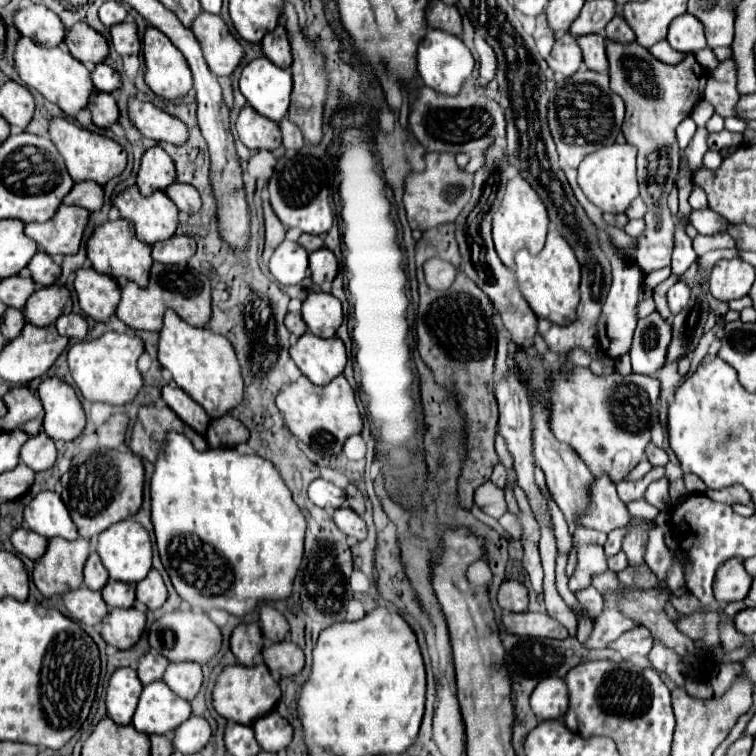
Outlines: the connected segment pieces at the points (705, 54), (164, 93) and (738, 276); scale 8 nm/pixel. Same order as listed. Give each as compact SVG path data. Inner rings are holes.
M709 48L698 51L696 53L696 56L701 66L709 71L714 70L720 63L713 53L713 50Z
M147 26L143 36L145 82L165 100L177 100L191 92L193 78L187 60L157 28Z
M733 258L733 260L719 260L715 264L709 286L713 298L729 302L733 298L749 294L753 282L755 282L755 268L741 258Z

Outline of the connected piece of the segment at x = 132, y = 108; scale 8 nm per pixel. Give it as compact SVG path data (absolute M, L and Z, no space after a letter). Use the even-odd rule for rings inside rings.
M137 98L129 100L129 118L143 136L157 142L183 146L189 138L189 130L179 118L159 110L151 102L141 102Z

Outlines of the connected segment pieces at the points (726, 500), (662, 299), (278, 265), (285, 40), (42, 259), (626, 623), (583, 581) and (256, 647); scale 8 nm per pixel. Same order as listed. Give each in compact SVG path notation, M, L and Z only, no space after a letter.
M733 484L731 488L721 488L721 490L707 490L705 492L711 500L723 502L723 504L749 504L751 496L747 496L747 490L741 484Z
M671 274L665 282L661 282L655 290L653 290L653 298L655 298L655 304L657 304L657 312L663 316L663 318L669 318L671 312L669 312L669 306L667 306L667 290L679 280L677 274Z
M283 240L269 260L269 270L273 278L283 286L299 284L309 274L307 252L303 246L291 240Z
M279 24L275 30L267 32L267 36L261 40L261 48L263 54L277 64L283 70L289 70L293 64L293 56L291 56L291 44L289 44L289 36L287 36L287 28L283 24Z
M37 252L31 262L27 264L27 268L31 270L31 278L39 284L39 286L51 286L53 282L59 280L61 276L61 266L55 264L51 260L49 254L45 252Z
M611 594L607 598L605 610L595 620L595 630L589 638L589 642L585 644L587 648L607 648L613 640L617 640L617 632L625 632L625 630L631 630L637 626L633 620L625 618L617 610L617 600L619 600L619 594Z
M581 544L581 546L577 546L577 556L579 556L577 570L569 578L569 588L573 592L589 588L593 576L599 576L599 574L607 572L607 558L605 558L603 546Z
M239 624L231 636L231 652L239 664L251 666L263 648L263 634L257 624Z

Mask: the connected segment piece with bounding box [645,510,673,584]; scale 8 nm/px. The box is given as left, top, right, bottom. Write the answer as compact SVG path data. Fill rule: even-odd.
M661 511L661 514L654 519L655 530L649 532L649 544L647 544L647 554L645 554L645 562L647 566L655 572L657 580L661 584L665 584L667 572L673 564L673 552L667 548L664 535L670 529L670 514L669 511Z

